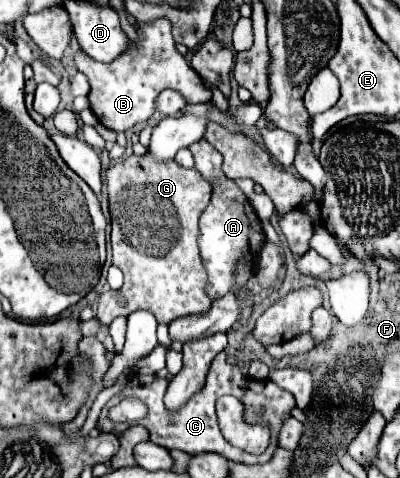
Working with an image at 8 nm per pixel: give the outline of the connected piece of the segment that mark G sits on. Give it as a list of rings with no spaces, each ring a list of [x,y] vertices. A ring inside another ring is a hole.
[[[129,156],[121,164],[113,164],[107,170],[107,190],[109,190],[109,210],[113,220],[111,246],[113,264],[125,274],[125,284],[119,292],[107,292],[99,296],[96,317],[109,324],[111,318],[129,316],[135,310],[149,310],[159,324],[169,324],[175,318],[191,316],[195,312],[209,312],[211,298],[207,296],[207,272],[199,256],[197,236],[199,236],[199,216],[211,200],[211,186],[199,172],[181,168],[175,160],[167,164],[157,164],[151,156]],[[117,294],[127,298],[125,306],[117,304]]]

